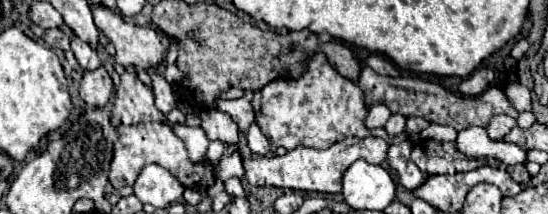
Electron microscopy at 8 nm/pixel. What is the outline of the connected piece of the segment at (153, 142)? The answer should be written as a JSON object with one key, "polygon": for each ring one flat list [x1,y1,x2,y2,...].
{"polygon":[[148,122,148,124,136,124,136,126,122,126,120,124,120,126,116,126,116,134,118,134,118,144,114,148,114,158,112,158,110,174,108,174,114,190,120,190,124,186,132,186,134,180,138,178,138,172,146,164,158,164,158,166,166,168,174,178,178,178,178,182,184,188,206,192,216,182,214,166,208,160,192,162,188,158,184,142,172,132,172,126,166,122,164,124]]}

